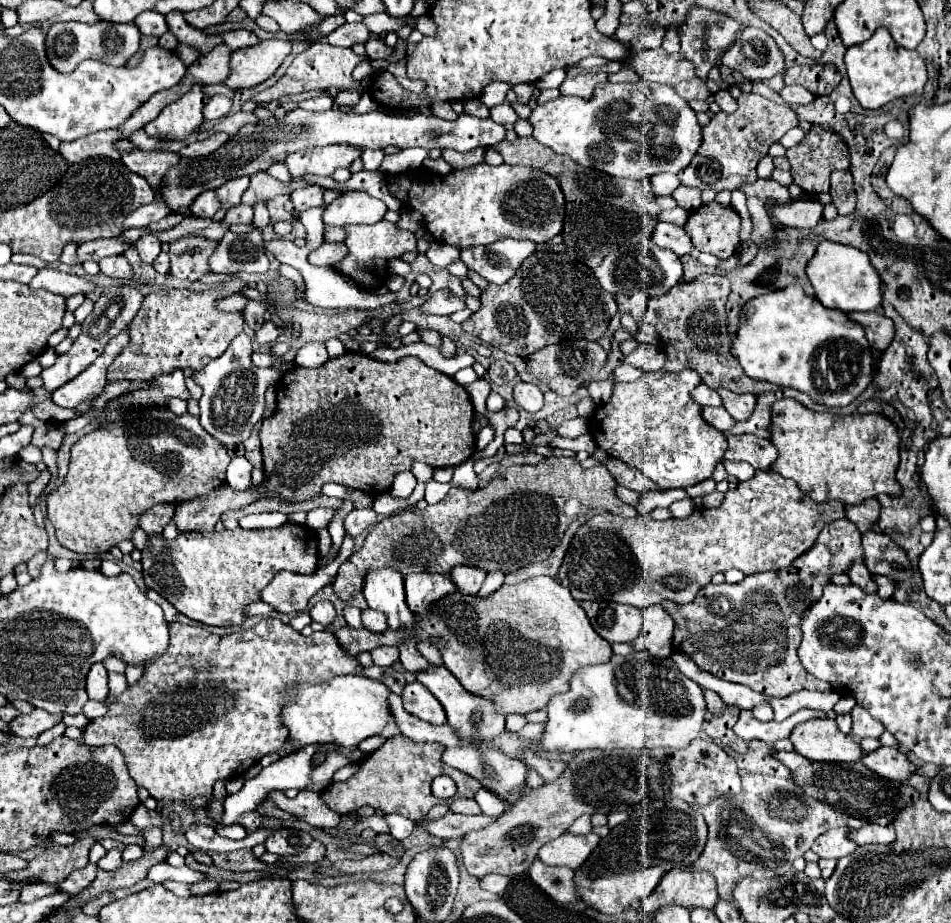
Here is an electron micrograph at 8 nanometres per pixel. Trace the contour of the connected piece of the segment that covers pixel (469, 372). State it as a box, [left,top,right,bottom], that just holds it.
[453,367,478,386]

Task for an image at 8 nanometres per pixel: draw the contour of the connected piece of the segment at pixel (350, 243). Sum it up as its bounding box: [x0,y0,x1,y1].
[333,220,417,292]

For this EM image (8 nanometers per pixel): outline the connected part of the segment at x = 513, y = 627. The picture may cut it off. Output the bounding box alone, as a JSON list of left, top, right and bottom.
[413,576,613,714]

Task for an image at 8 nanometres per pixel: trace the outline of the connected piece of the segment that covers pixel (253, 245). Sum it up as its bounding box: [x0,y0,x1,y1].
[209,228,269,274]

